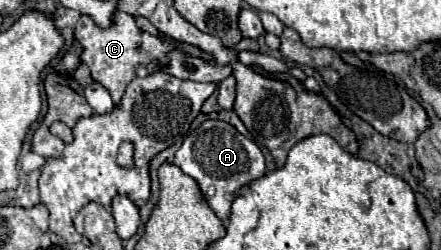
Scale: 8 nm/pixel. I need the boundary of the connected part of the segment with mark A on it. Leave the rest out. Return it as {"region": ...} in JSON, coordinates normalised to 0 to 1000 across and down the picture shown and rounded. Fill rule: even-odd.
{"region":[[[465,480],[456,504],[447,504],[415,560],[392,632],[392,656],[401,656],[424,704],[447,720],[465,800],[501,880],[515,880],[537,752],[601,696],[601,632],[587,584],[506,480]]]}

